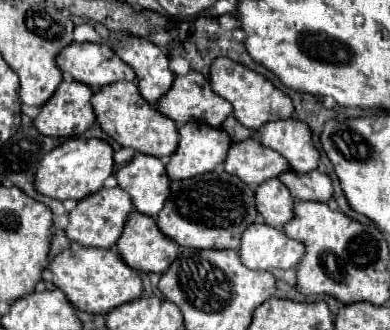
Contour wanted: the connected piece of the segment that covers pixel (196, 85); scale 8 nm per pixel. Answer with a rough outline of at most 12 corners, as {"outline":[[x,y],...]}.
{"outline":[[202,73],[174,79],[158,111],[220,127],[234,109]]}

